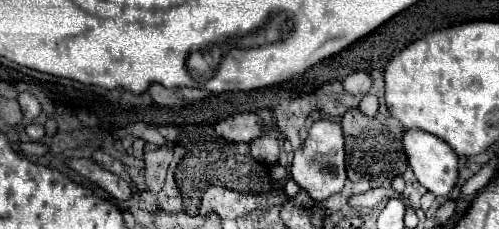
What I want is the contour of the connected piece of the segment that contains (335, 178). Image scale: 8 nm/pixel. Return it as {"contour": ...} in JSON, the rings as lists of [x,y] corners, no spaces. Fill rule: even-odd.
{"contour":[[[319,118],[309,128],[309,136],[295,150],[291,164],[293,180],[309,192],[309,196],[317,202],[327,200],[331,194],[339,192],[347,180],[345,176],[345,150],[343,150],[343,132],[341,126],[329,118]]]}

